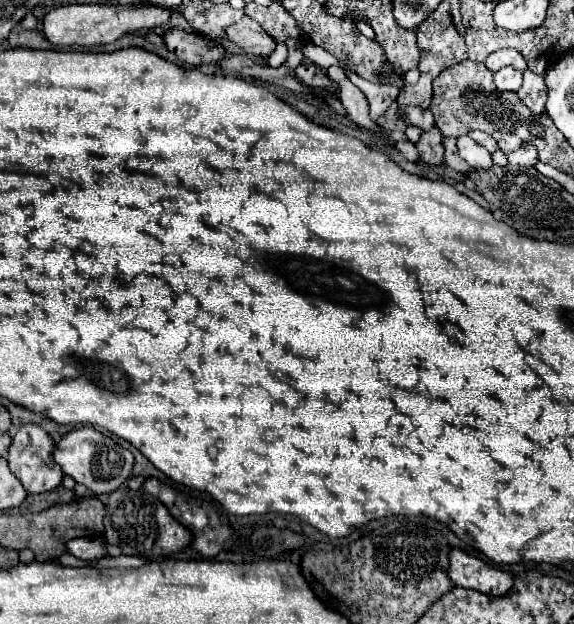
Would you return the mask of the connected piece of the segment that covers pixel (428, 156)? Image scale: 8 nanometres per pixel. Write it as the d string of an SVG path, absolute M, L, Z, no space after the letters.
M437 126L423 132L419 142L415 144L421 160L427 164L441 164L443 162L443 152L441 152L443 144L441 142L443 142L443 134L441 134L441 130L437 130Z

